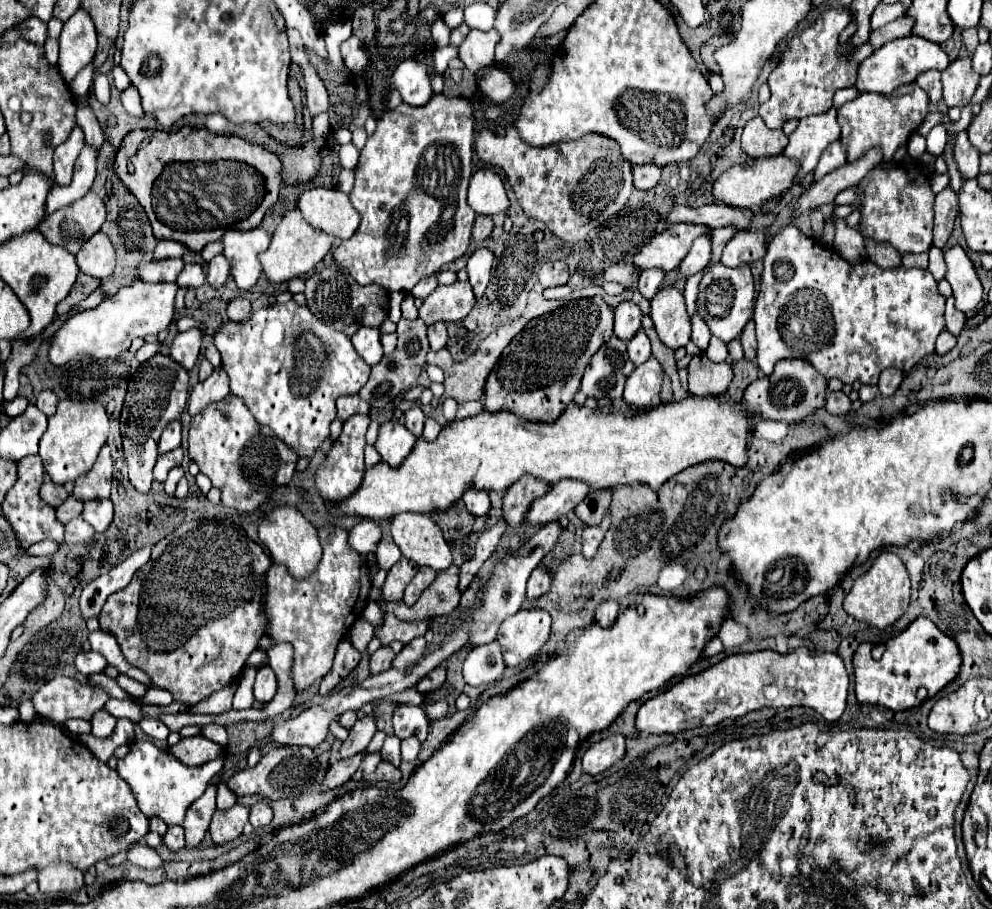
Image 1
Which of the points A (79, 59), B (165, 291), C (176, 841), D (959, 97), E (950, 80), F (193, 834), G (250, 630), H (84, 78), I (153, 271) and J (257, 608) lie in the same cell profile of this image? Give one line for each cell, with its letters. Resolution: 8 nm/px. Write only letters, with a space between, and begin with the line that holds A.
A
B
C
D E
F
G J
H
I

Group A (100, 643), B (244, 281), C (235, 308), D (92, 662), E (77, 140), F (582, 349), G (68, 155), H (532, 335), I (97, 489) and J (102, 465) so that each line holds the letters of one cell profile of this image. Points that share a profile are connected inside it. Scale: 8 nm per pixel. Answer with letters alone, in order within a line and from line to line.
A
B
C
D
E G
F H
I J

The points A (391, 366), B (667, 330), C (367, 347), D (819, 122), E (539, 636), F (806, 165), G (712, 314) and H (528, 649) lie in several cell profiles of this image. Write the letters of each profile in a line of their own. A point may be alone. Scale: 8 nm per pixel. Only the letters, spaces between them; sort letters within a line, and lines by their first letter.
A
B
C
D F
E H
G

